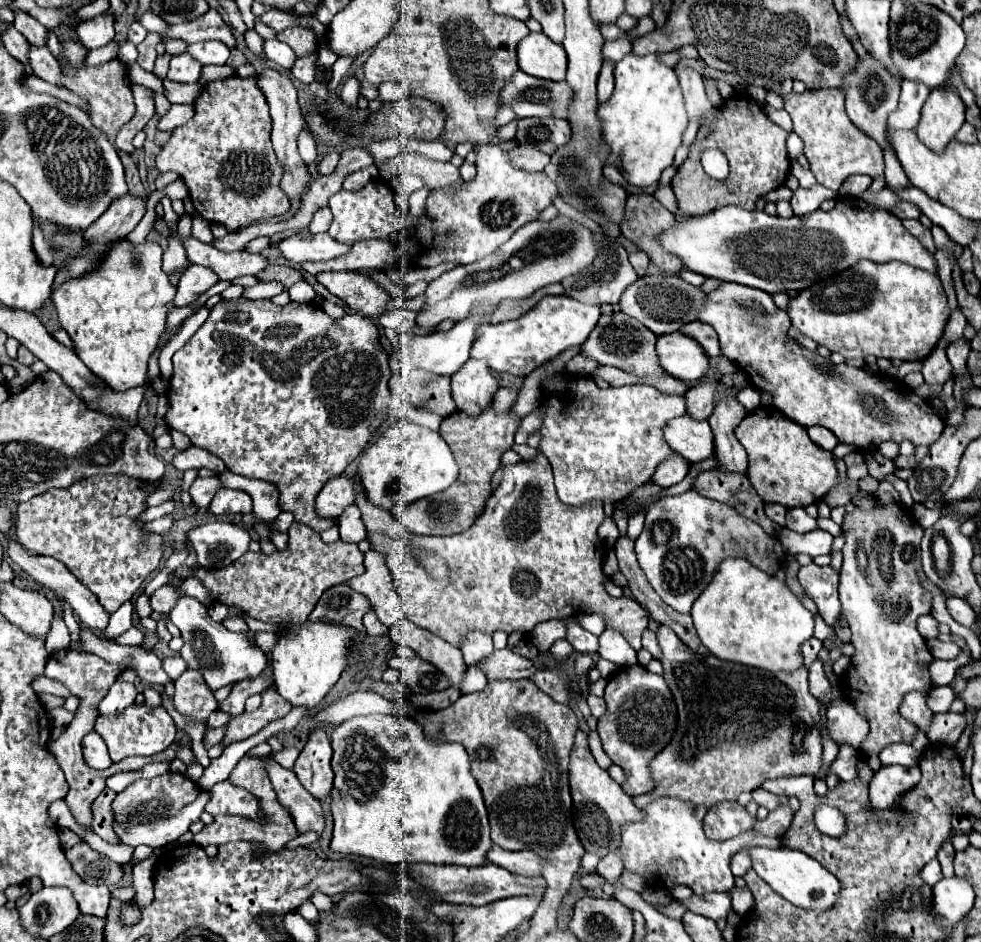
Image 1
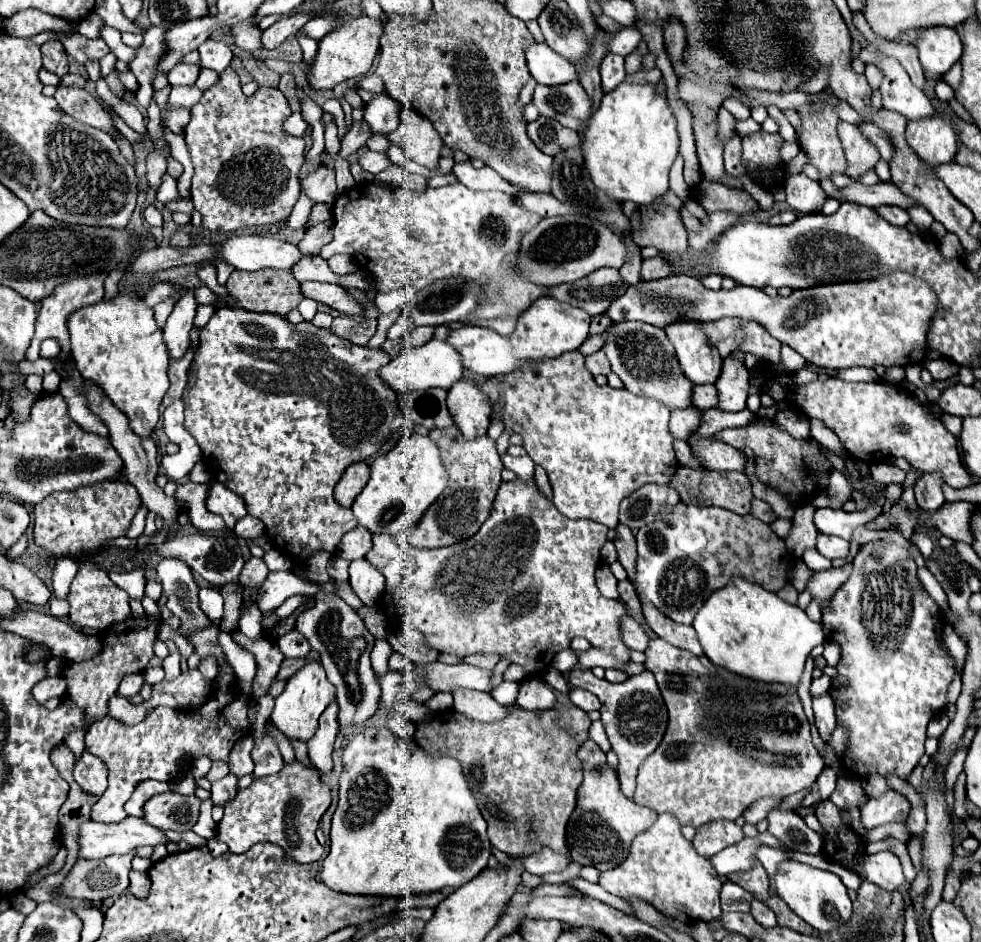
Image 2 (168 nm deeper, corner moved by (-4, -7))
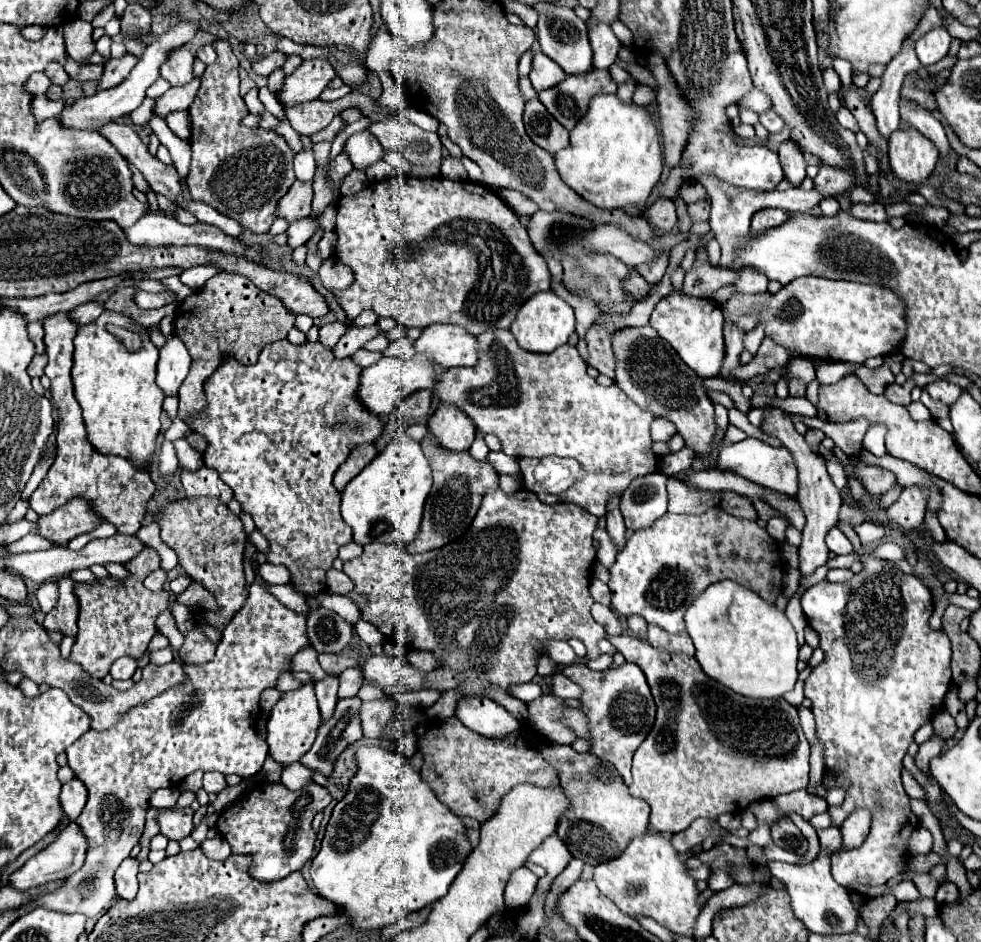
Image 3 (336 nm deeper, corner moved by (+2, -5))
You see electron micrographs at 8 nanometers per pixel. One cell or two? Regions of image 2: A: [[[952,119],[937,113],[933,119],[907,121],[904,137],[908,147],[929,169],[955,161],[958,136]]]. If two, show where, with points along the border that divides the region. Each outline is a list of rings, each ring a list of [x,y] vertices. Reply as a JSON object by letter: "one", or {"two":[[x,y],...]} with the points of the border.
{"A":"one"}

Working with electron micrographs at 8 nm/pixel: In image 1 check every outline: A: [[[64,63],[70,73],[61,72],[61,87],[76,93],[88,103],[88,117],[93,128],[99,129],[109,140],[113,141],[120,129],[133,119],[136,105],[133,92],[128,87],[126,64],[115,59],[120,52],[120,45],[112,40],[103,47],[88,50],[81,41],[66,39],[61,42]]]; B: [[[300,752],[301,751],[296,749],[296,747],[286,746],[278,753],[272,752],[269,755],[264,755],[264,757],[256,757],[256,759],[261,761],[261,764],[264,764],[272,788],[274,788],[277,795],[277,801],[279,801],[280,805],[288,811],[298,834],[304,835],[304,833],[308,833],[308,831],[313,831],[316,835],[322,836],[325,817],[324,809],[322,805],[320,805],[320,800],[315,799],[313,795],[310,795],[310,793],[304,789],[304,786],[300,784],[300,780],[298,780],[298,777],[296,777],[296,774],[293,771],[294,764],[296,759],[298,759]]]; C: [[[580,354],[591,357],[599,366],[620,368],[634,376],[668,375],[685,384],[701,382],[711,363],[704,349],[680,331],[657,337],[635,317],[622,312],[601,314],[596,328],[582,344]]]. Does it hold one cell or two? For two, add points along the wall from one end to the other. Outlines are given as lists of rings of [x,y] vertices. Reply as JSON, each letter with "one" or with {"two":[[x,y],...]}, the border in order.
{"A":{"two":[[89,50],[84,61],[90,66],[112,58],[114,59]]},"B":{"two":[[271,753],[284,767],[292,770]]},"C":{"two":[[657,337],[654,349],[660,367],[667,374]]}}

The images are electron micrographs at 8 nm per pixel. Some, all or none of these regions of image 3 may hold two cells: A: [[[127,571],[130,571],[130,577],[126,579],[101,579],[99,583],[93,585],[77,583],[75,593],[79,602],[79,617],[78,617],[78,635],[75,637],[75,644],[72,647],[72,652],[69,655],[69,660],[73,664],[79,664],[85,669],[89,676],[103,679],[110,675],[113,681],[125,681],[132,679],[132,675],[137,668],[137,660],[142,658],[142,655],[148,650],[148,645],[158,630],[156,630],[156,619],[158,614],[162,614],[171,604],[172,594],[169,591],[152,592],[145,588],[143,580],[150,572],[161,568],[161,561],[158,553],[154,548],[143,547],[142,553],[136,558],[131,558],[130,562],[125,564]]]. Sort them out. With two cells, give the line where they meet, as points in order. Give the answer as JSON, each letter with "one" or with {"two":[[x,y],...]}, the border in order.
{"A":{"two":[[136,660],[127,655],[119,657],[109,667],[109,674]]}}

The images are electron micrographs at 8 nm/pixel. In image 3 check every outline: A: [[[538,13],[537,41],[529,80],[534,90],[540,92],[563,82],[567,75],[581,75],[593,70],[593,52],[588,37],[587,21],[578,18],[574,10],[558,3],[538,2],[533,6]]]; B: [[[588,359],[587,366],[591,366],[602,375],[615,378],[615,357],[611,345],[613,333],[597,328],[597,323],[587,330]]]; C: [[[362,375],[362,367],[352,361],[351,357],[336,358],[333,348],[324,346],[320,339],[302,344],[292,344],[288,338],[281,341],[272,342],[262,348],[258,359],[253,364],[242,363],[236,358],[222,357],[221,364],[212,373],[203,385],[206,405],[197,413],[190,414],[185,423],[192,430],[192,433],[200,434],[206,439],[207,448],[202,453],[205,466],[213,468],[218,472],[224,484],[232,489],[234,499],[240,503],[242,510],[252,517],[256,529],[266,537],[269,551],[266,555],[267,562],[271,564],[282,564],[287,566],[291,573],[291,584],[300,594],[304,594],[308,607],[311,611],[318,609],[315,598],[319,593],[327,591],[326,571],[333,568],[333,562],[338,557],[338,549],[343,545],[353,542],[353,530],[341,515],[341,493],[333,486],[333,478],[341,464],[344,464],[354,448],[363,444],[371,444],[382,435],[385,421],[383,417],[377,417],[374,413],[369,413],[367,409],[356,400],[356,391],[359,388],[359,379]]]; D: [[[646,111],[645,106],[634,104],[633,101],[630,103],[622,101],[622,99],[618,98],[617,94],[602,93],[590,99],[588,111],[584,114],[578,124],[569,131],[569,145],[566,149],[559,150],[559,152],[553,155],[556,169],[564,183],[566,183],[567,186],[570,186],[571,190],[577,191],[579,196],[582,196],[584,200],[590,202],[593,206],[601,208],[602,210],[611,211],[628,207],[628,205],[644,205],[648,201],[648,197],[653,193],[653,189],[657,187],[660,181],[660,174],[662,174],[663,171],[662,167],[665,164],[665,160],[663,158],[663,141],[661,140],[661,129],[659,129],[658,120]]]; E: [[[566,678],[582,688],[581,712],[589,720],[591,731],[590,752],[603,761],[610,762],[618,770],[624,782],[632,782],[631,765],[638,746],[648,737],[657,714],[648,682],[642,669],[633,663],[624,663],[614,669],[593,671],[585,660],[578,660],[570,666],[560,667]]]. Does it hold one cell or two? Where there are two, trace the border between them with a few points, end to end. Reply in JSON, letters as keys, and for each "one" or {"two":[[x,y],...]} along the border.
{"A":{"two":[[537,45],[550,59],[566,75]]},"B":"one","C":"one","D":"one","E":"one"}

